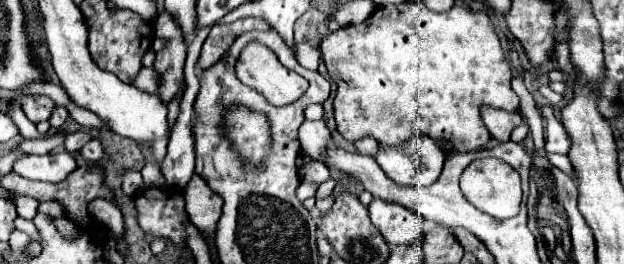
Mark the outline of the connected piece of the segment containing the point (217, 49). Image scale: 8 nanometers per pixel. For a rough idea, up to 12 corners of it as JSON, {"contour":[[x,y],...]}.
{"contour":[[257,17],[213,25],[197,67],[207,69],[225,55],[237,35],[269,29]]}

